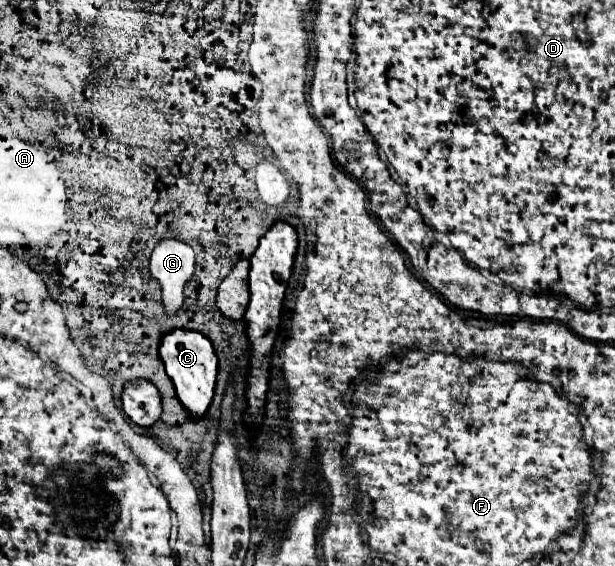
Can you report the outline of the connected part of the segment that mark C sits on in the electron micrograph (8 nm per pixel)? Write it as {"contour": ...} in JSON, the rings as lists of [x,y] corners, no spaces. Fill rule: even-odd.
{"contour":[[[172,330],[162,338],[160,358],[164,360],[166,372],[176,386],[176,394],[182,406],[188,410],[192,418],[202,418],[208,412],[208,406],[212,402],[214,388],[216,388],[216,374],[218,374],[218,358],[210,340],[200,332]]]}

